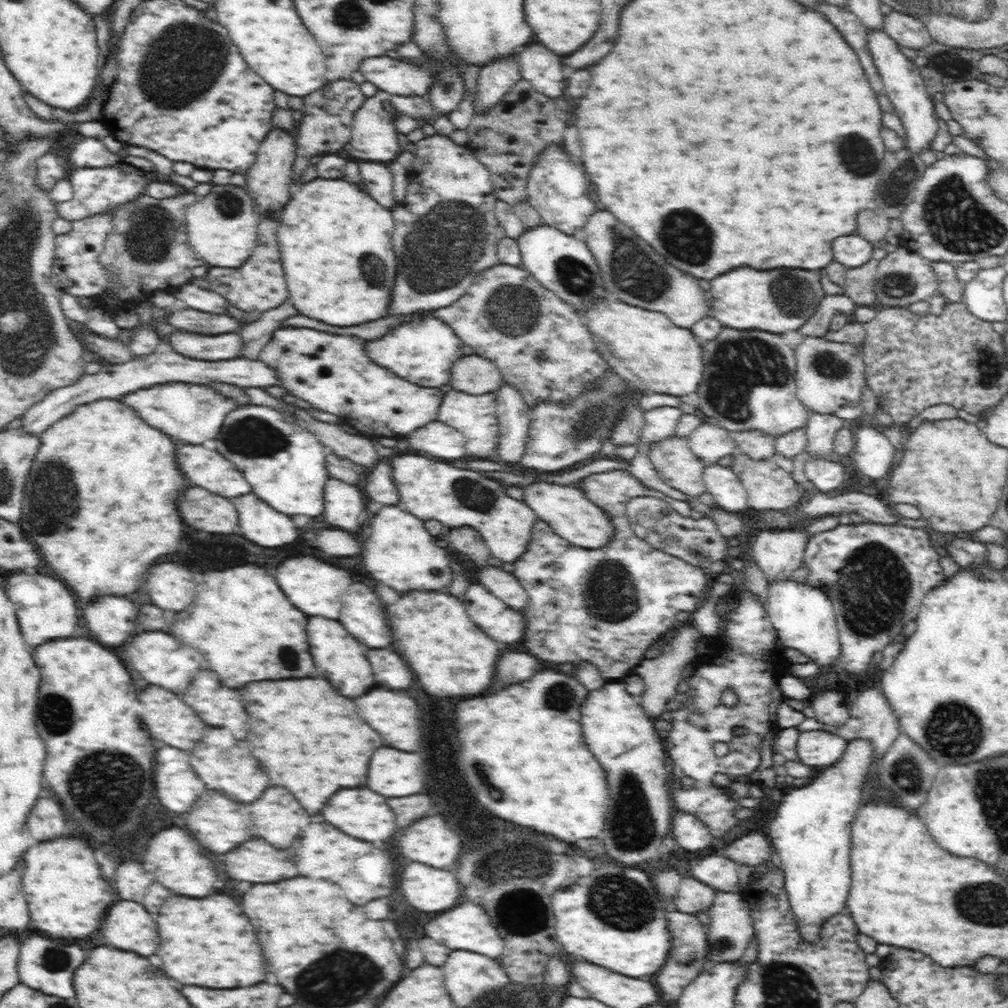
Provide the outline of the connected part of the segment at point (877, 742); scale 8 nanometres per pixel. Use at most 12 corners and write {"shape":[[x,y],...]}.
{"shape":[[876,687],[861,690],[839,727],[805,718],[799,733],[824,730],[869,738],[878,759],[901,734],[898,718]]}

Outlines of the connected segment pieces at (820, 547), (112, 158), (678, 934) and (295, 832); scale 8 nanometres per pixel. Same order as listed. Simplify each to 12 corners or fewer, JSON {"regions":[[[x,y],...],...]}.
{"regions":[[[923,529],[810,535],[846,672],[917,618],[946,577]],[[82,136],[67,162],[75,168],[106,168],[122,157],[100,138]],[[667,912],[671,950],[656,982],[666,1000],[707,968],[699,916]],[[286,788],[250,804],[252,836],[292,850],[312,824]]]}

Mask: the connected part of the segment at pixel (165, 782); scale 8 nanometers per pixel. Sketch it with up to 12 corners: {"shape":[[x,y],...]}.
{"shape":[[156,752],[156,796],[170,812],[188,812],[204,782],[188,754]]}

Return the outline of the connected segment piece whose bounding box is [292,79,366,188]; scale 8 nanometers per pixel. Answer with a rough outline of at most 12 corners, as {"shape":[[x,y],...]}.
{"shape":[[350,79],[303,97],[293,187],[349,142],[366,95]]}

